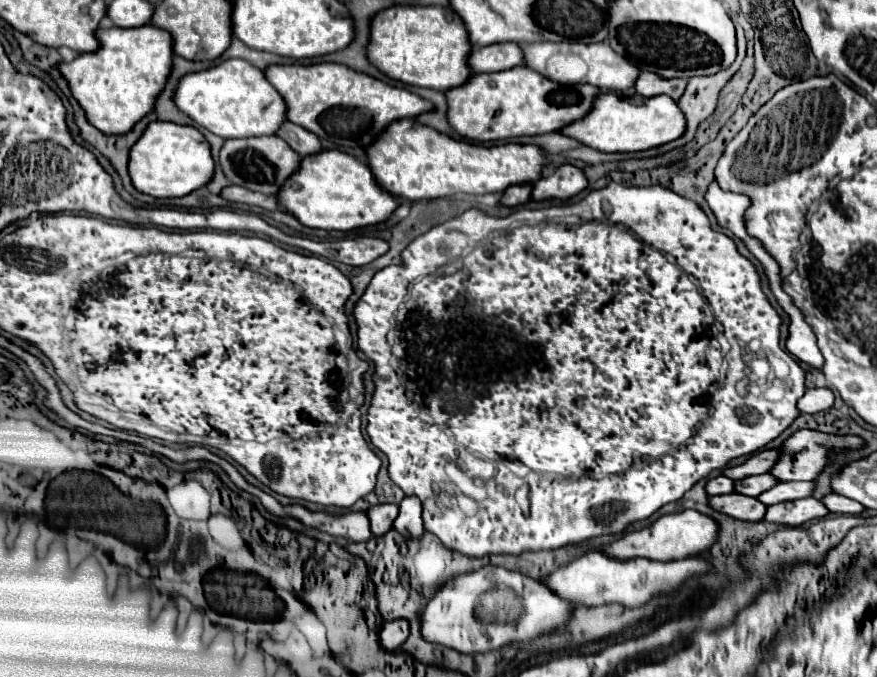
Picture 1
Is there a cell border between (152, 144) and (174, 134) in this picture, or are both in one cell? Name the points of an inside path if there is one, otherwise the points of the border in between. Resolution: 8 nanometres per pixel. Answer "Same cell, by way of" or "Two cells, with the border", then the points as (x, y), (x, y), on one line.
Same cell, by way of (164, 144)

